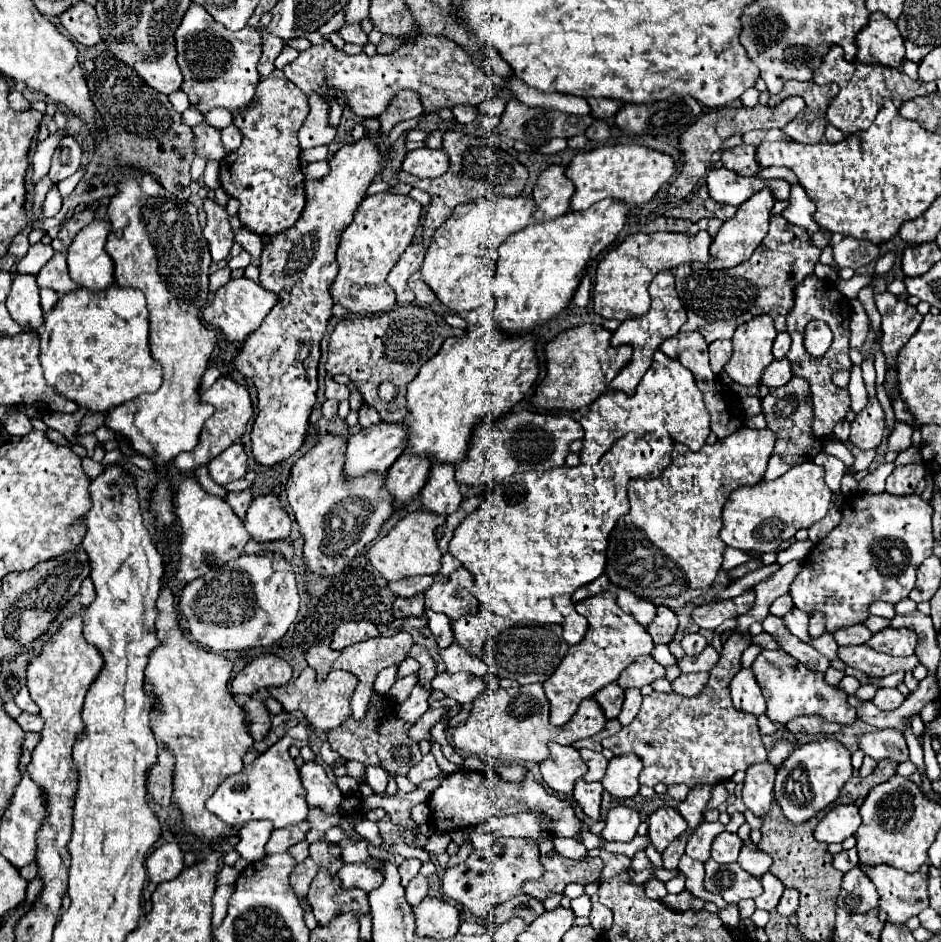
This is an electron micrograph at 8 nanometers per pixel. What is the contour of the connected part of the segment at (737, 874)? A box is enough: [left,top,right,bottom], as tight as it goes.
[704,859,762,903]

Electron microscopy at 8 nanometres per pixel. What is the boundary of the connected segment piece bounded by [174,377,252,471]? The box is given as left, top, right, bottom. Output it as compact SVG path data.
M218 377L218 381L206 389L202 393L202 401L210 403L216 407L216 413L204 423L204 429L200 433L200 441L198 445L188 451L188 453L180 453L176 459L174 459L174 465L180 469L180 471L190 471L194 467L200 467L200 465L206 465L210 463L214 457L218 457L224 449L228 449L234 441L238 441L244 433L244 427L248 423L248 419L252 417L252 401L250 401L250 393L248 393L248 387L246 385L240 385L236 381L232 381L230 377Z

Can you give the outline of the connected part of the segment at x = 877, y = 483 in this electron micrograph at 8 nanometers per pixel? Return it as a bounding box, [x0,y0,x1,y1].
[858,463,895,494]

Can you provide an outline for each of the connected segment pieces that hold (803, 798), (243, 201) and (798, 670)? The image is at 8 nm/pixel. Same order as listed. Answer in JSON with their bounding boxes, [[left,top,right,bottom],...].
[[774,737,852,825],[220,69,308,237],[752,649,856,725]]

